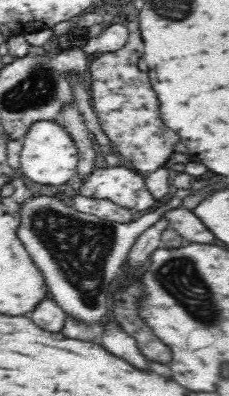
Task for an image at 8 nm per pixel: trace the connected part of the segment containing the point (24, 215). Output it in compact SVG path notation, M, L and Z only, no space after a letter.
M176 189L168 202L163 205L161 202L160 207L151 209L136 221L122 224L78 212L57 197L35 194L19 206L16 214L21 223L17 233L35 265L41 269L55 303L67 315L87 325L100 325L107 319L107 303L111 301L114 281L121 275L121 266L139 234L155 225L165 211L178 207L188 194L188 189Z

